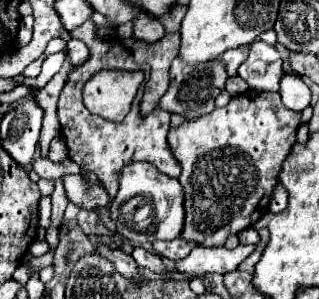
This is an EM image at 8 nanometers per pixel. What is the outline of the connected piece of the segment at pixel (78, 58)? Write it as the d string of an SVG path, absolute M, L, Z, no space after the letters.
M70 39L68 41L68 51L70 51L70 59L72 59L72 65L74 67L82 65L88 59L88 55L90 55L86 43L80 41L80 39Z

